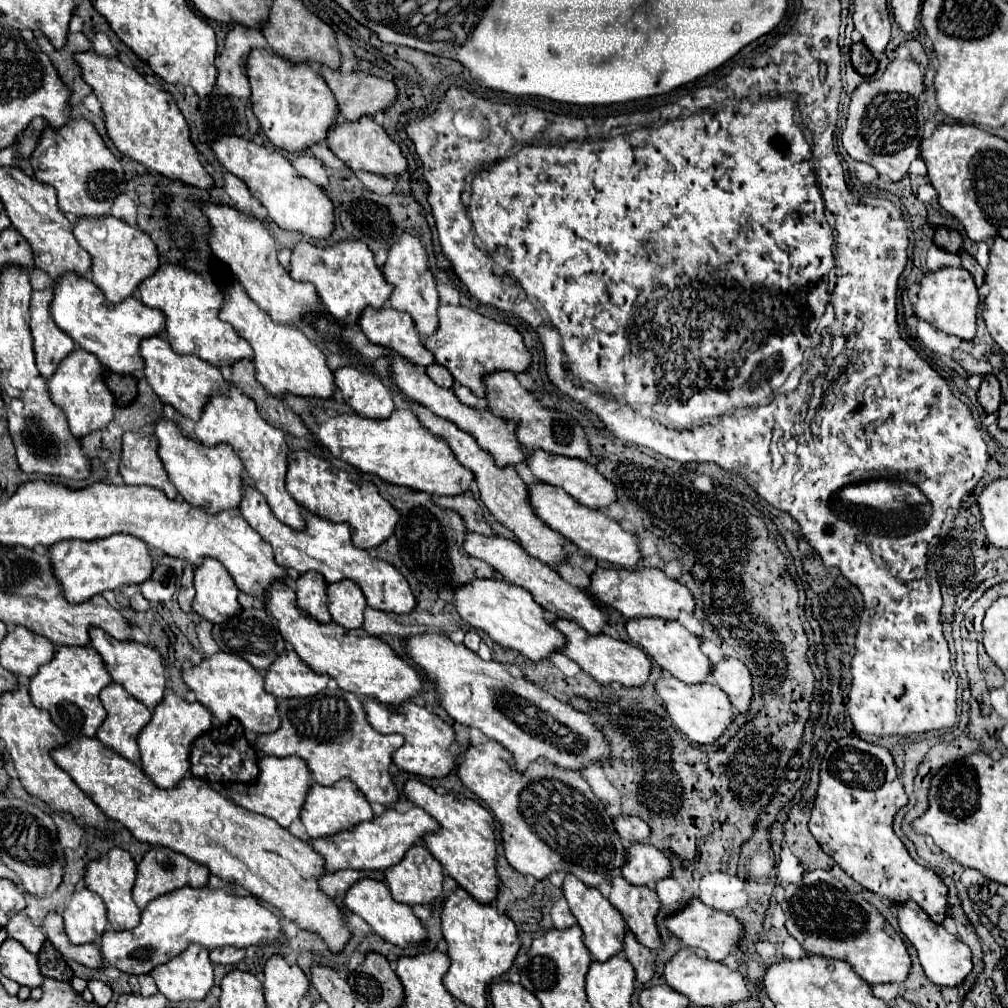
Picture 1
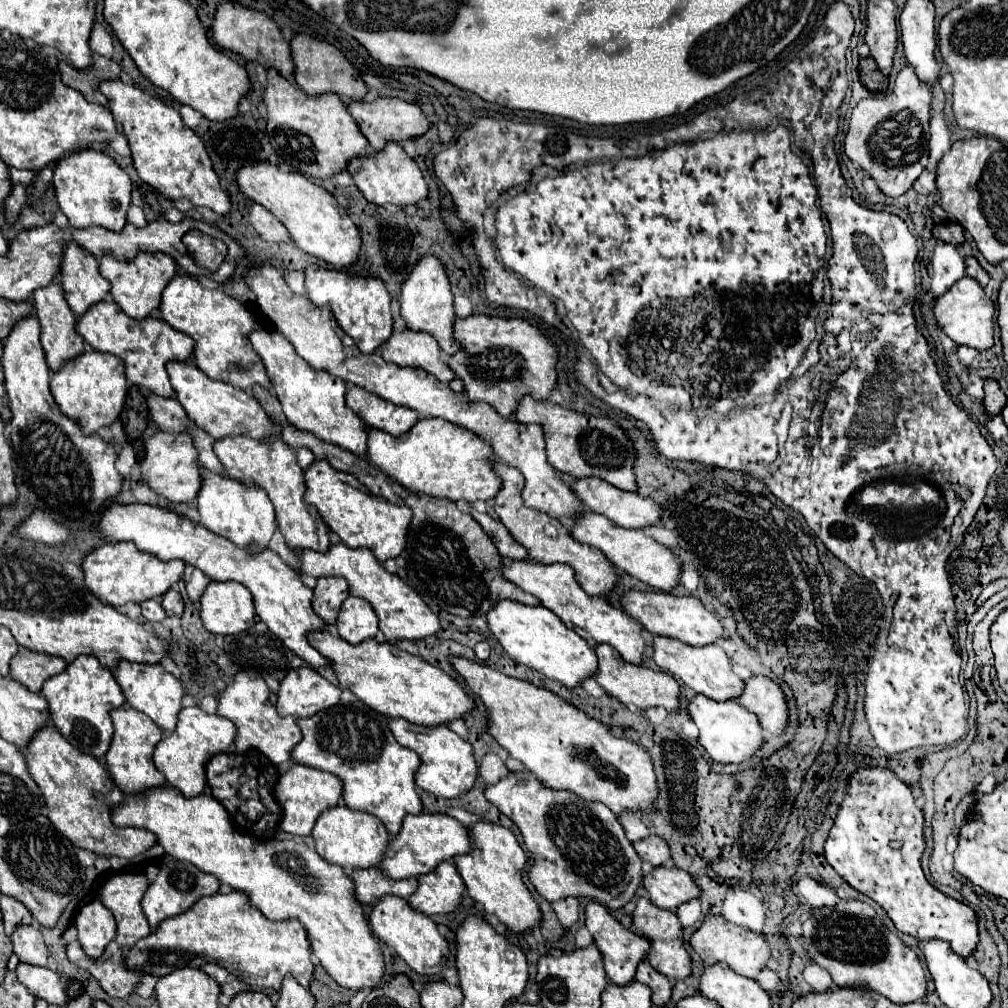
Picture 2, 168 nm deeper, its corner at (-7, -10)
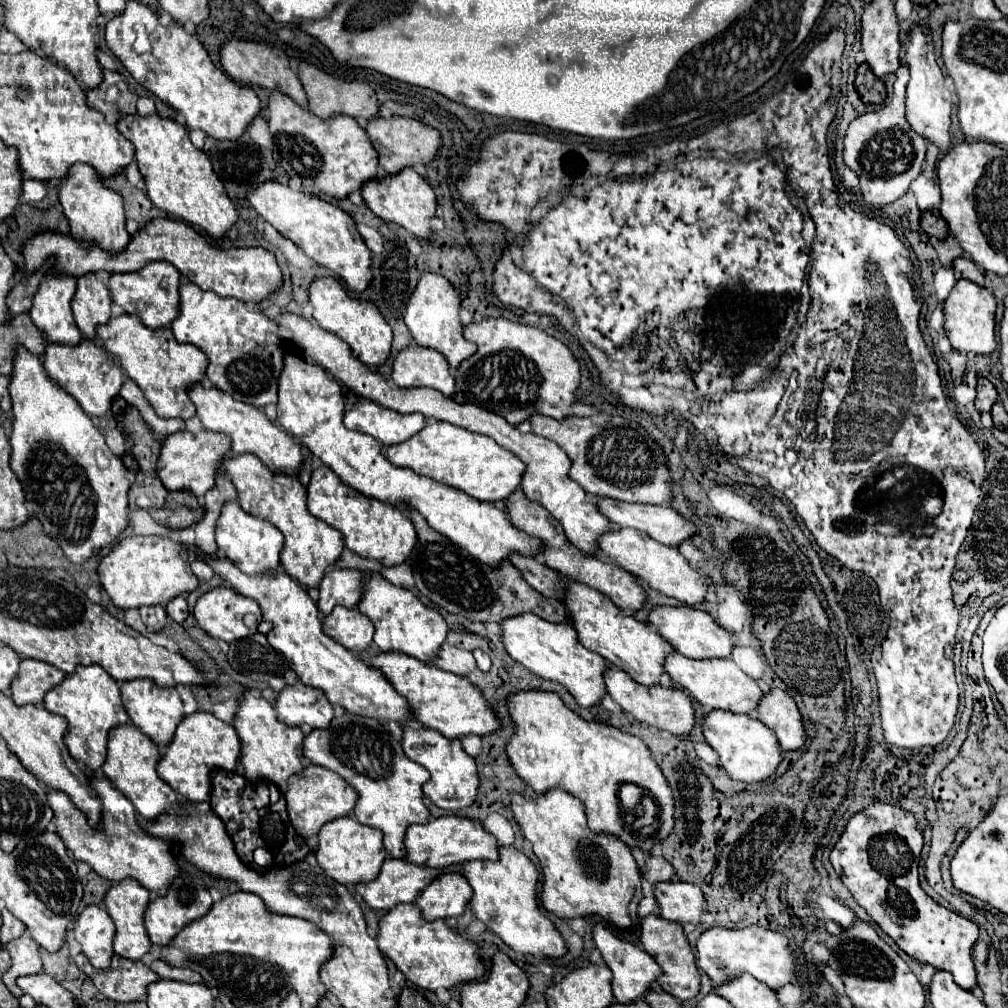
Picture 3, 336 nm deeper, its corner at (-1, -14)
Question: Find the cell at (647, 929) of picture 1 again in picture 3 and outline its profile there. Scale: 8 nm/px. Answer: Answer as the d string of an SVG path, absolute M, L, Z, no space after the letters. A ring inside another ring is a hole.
M649 915L641 923L641 945L659 963L659 967L663 969L663 975L661 975L661 979L657 979L657 983L665 993L677 997L679 1001L693 999L699 993L699 989L701 989L701 973L697 969L691 945L687 941L685 933L683 933L683 925L669 923L665 919Z

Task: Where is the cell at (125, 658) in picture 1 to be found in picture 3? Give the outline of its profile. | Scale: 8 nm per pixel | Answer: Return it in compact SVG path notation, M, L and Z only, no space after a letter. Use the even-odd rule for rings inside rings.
M133 679L133 681L121 685L121 697L123 697L123 705L125 705L127 715L131 717L133 725L139 727L157 747L165 747L173 739L179 721L185 717L183 703L179 699L179 693L175 687L161 689L161 687L153 687L153 683L149 683L147 679L145 681Z

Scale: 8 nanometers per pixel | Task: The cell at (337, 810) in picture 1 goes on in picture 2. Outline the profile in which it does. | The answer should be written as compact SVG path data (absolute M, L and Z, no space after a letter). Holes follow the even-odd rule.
M343 803L319 815L313 827L313 839L317 843L317 853L329 863L335 863L339 867L361 867L361 869L377 865L379 859L383 857L383 851L389 845L389 833L375 815L347 809Z

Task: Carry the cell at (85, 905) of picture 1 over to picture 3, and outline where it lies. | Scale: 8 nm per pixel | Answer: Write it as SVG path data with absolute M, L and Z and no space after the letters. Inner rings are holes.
M85 907L75 921L73 937L95 969L107 969L111 965L115 923L103 907Z

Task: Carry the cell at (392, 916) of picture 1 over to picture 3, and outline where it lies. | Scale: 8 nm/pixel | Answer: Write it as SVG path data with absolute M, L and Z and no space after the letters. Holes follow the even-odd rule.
M415 903L395 907L379 921L377 943L379 951L389 957L411 983L425 991L437 991L439 987L451 989L485 975L485 965L477 951L479 947L453 931L445 921L425 921Z

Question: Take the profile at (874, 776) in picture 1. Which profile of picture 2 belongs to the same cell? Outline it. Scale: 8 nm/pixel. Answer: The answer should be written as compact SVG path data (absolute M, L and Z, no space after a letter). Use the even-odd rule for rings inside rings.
M863 765L849 775L845 797L839 805L835 823L825 841L825 859L851 887L855 887L859 893L879 903L899 931L909 933L919 941L933 937L943 939L951 945L955 953L967 957L975 951L977 943L977 915L971 907L941 893L925 879L919 863L923 853L921 829L923 829L923 811L915 805L911 789L891 769Z

